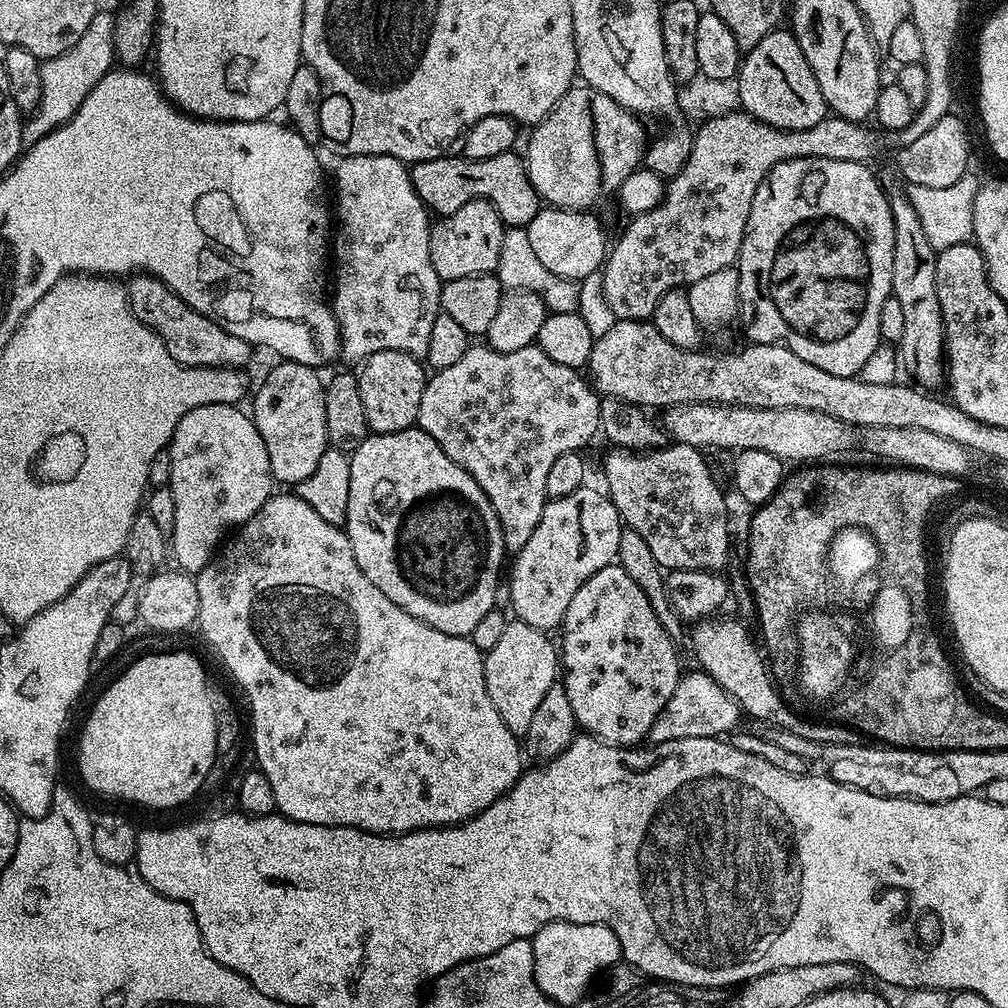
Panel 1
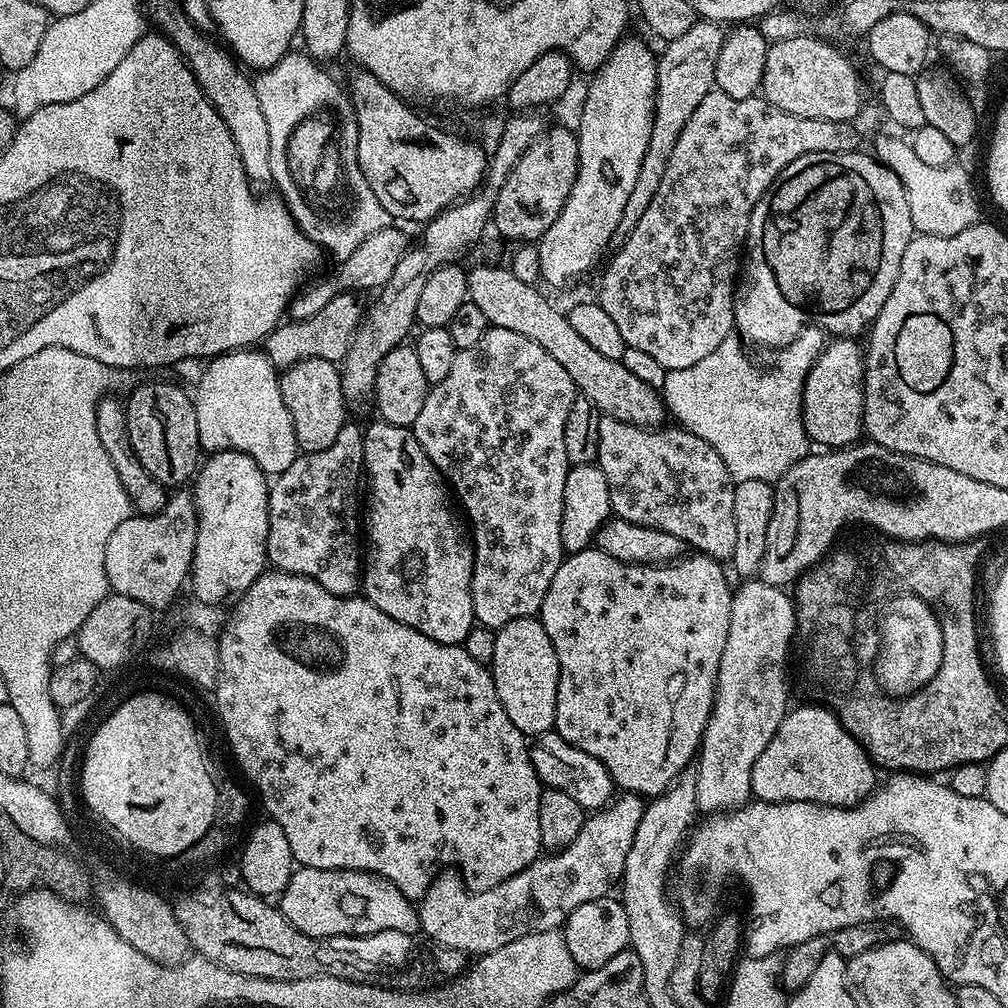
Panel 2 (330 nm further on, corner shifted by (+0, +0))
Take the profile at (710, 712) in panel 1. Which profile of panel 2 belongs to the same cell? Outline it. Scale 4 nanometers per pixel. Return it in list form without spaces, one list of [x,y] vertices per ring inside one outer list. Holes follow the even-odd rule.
[[[554,730],[535,737],[528,753],[545,789],[564,791],[585,810],[599,810],[613,799],[614,785],[606,766],[602,766],[602,762],[598,762],[594,754],[586,754],[586,750],[570,746],[570,742],[563,740]]]

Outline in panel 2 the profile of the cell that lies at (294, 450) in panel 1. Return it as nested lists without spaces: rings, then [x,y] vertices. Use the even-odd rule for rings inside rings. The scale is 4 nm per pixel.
[[[306,358],[280,372],[282,402],[294,418],[296,446],[301,453],[326,450],[338,438],[338,430],[346,423],[346,409],[339,367],[331,360]]]

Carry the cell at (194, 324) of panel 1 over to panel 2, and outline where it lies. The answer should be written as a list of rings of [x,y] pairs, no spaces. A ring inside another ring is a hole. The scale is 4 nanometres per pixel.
[[[340,290],[318,314],[305,320],[289,319],[276,325],[276,329],[265,336],[262,350],[270,358],[277,370],[283,370],[302,362],[306,358],[322,358],[333,362],[343,361],[346,350],[350,350],[352,336],[359,328],[361,319],[366,311],[365,305],[356,301],[357,293],[351,290]]]

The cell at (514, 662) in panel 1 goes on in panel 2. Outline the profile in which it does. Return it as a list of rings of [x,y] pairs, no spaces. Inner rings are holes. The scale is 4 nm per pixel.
[[[514,618],[514,622],[506,622],[506,626],[496,632],[490,671],[502,702],[502,710],[506,710],[506,718],[510,718],[510,722],[514,722],[514,726],[518,726],[525,737],[535,738],[553,731],[560,667],[550,634],[546,634],[539,618]]]

